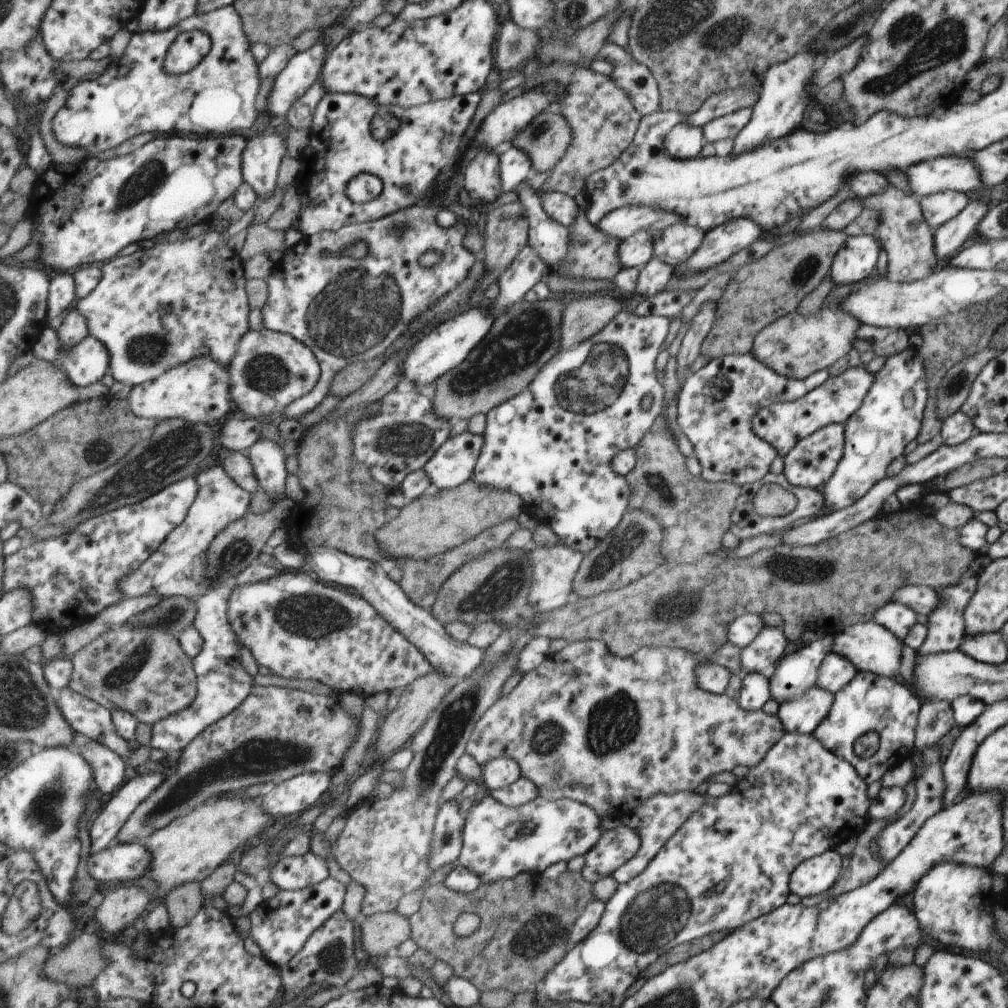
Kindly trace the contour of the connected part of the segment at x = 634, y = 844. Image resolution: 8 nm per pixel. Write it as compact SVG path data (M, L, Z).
M623 824L609 832L603 831L597 844L584 854L584 865L580 870L582 877L593 883L611 876L638 852L639 845L637 831Z

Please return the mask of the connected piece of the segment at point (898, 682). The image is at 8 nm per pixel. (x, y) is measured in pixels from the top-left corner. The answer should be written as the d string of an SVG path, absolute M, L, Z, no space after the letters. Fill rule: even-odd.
M859 671L845 688L834 692L833 695L834 700L829 712L812 734L827 750L845 759L867 785L877 782L883 773L890 772L894 766L915 758L918 714L925 698L920 697L907 681L902 680L900 676L885 678ZM871 731L879 734L879 749L869 758L857 756L853 746L862 734L869 734Z

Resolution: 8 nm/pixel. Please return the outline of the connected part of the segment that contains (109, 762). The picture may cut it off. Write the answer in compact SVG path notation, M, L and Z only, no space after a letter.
M74 732L73 747L86 758L94 770L94 782L99 797L103 800L110 798L115 789L125 780L127 768L126 759L113 752L108 746L93 740L87 735Z

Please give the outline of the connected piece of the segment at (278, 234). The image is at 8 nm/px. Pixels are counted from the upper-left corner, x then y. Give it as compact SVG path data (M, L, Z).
M261 223L247 229L241 250L237 253L246 262L260 252L283 251L286 248L286 231L273 230Z

